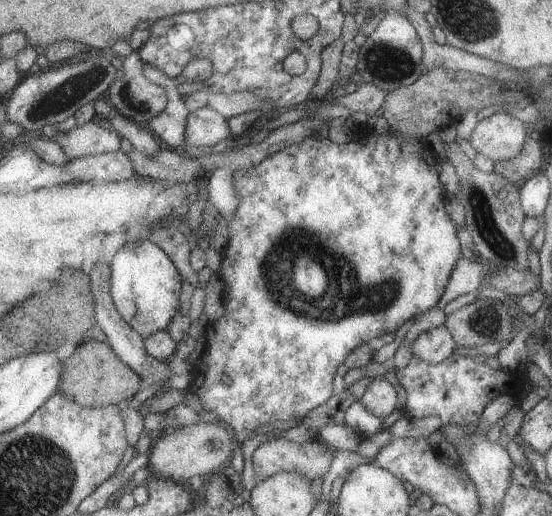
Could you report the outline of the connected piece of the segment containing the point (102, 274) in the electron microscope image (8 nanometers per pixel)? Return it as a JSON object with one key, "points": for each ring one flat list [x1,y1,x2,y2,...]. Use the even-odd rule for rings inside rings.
{"points":[[100,260,95,267,89,271,90,291,93,297,93,312,95,324,105,333,107,343,114,350,114,353,129,365,134,373,141,377,142,387,152,387,152,385,162,385,170,377,170,369,166,361,161,362,146,353,143,348,143,339,120,317,112,303,109,290,110,270,106,262]]}

